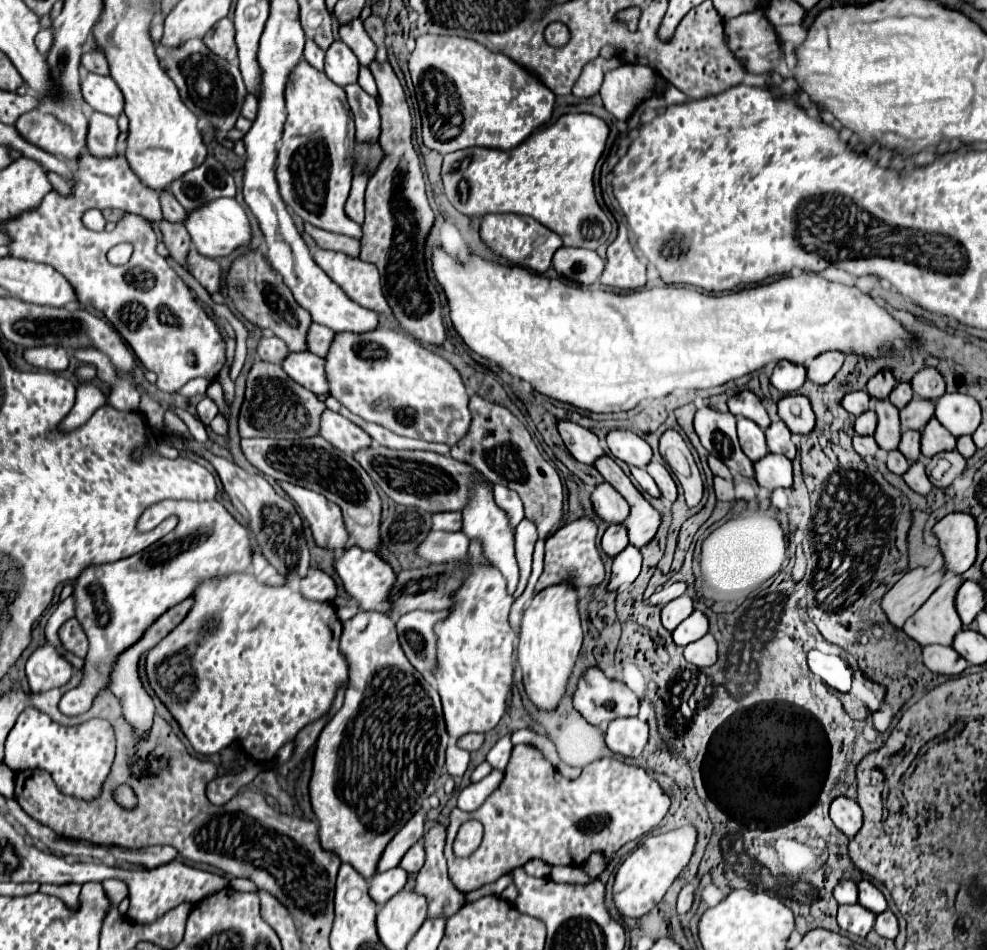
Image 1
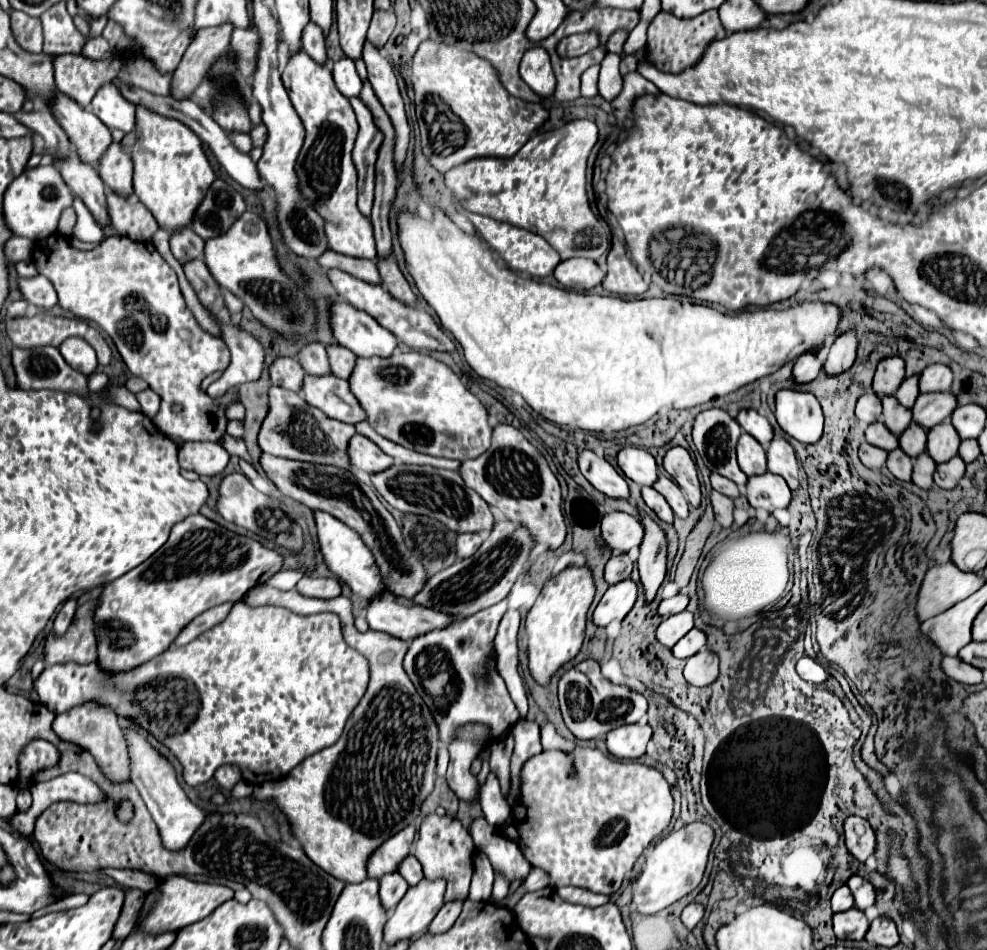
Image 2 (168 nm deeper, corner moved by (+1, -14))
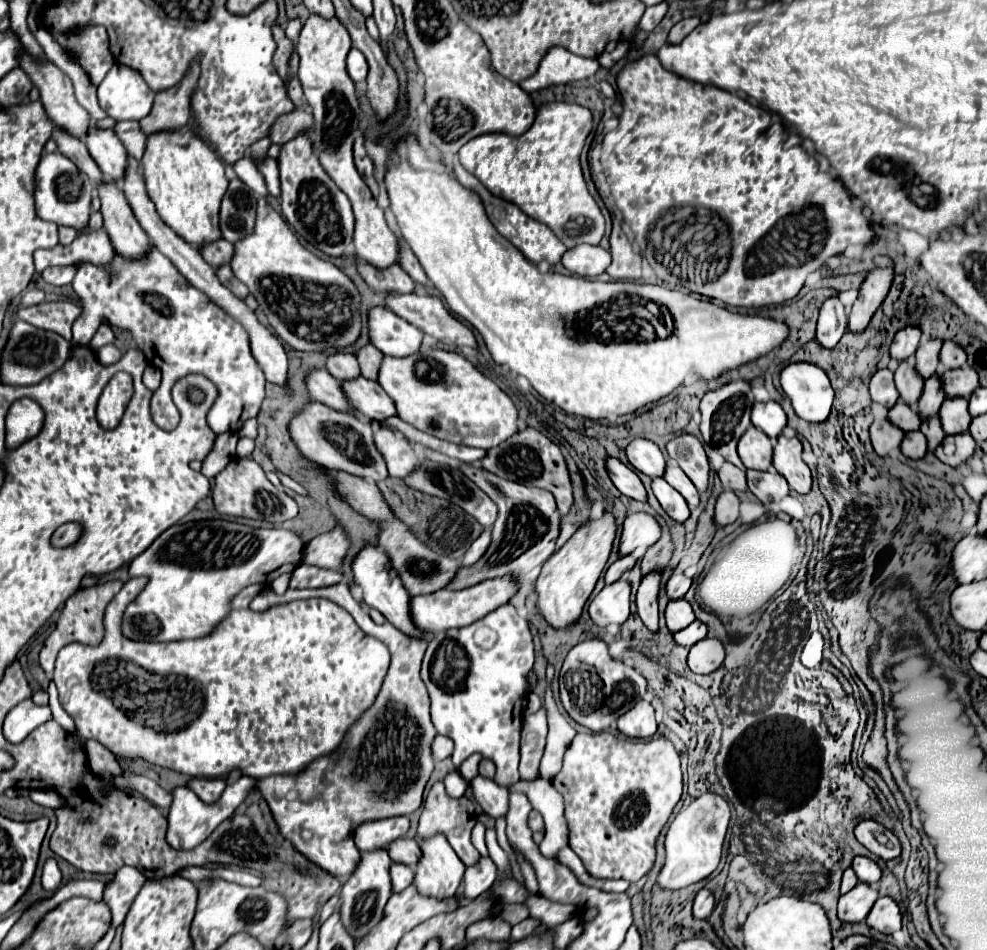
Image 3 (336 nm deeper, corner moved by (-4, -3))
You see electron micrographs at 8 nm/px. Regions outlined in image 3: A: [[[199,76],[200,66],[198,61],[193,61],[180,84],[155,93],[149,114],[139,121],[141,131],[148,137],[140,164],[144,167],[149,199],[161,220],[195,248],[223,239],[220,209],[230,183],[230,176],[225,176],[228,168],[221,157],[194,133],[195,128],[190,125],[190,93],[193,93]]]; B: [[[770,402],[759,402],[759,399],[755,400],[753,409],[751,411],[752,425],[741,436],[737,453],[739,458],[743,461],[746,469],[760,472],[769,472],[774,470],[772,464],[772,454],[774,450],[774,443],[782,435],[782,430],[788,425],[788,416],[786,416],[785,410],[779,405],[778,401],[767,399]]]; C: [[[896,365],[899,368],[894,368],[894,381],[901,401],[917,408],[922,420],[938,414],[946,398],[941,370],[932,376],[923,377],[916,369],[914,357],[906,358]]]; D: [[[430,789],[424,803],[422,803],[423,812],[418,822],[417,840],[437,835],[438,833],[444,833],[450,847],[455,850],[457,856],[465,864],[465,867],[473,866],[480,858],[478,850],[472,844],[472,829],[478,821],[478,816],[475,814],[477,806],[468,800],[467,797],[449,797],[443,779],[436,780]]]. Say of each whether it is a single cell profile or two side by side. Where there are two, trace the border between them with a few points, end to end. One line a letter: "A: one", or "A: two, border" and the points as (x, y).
A: two, border (189, 125), (184, 129), (157, 131), (147, 136)
B: two, border (752, 425), (760, 429), (774, 442)
C: two, border (926, 377), (922, 392), (917, 407)
D: one

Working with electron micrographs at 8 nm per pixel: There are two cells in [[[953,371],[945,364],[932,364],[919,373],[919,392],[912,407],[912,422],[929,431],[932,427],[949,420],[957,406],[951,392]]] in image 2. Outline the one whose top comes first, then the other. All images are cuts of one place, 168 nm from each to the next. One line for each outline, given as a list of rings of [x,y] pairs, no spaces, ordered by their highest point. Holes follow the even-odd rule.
[[[932,364],[919,373],[920,394],[938,394],[951,391],[953,371],[945,364]]]
[[[953,392],[938,394],[920,394],[912,407],[912,422],[920,428],[929,431],[932,427],[949,420],[957,406],[957,399]]]

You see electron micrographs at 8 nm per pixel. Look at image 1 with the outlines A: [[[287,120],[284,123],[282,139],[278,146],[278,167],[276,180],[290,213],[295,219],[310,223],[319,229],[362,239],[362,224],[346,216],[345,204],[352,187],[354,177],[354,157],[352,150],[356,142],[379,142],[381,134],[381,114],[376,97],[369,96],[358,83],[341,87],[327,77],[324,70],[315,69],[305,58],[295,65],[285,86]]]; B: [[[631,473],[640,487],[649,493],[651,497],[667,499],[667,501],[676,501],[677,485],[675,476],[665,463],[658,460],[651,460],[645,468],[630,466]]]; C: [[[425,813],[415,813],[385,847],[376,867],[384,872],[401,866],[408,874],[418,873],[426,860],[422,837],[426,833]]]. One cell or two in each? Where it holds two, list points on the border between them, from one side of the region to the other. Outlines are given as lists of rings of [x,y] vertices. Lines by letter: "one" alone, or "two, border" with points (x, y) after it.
A: two, border (344, 88), (343, 90), (353, 119), (353, 137), (356, 141)
B: two, border (645, 468), (654, 481), (661, 494)
C: two, border (420, 841), (417, 841), (403, 855), (398, 863), (399, 865)

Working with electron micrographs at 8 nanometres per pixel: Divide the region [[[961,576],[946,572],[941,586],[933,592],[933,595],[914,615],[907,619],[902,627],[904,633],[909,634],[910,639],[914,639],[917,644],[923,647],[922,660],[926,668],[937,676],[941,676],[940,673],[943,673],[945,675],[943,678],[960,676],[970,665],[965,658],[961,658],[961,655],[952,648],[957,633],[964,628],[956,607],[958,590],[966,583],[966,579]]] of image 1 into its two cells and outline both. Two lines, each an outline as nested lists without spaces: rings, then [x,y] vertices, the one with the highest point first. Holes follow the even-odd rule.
[[[946,572],[941,586],[933,592],[933,595],[914,615],[907,619],[902,629],[904,633],[909,634],[910,639],[914,639],[922,647],[934,644],[952,646],[957,633],[964,628],[956,607],[958,590],[966,583],[966,579],[961,576],[956,573]]]
[[[938,644],[923,647],[922,660],[930,672],[937,676],[943,673],[943,678],[960,676],[970,665],[952,646]]]

